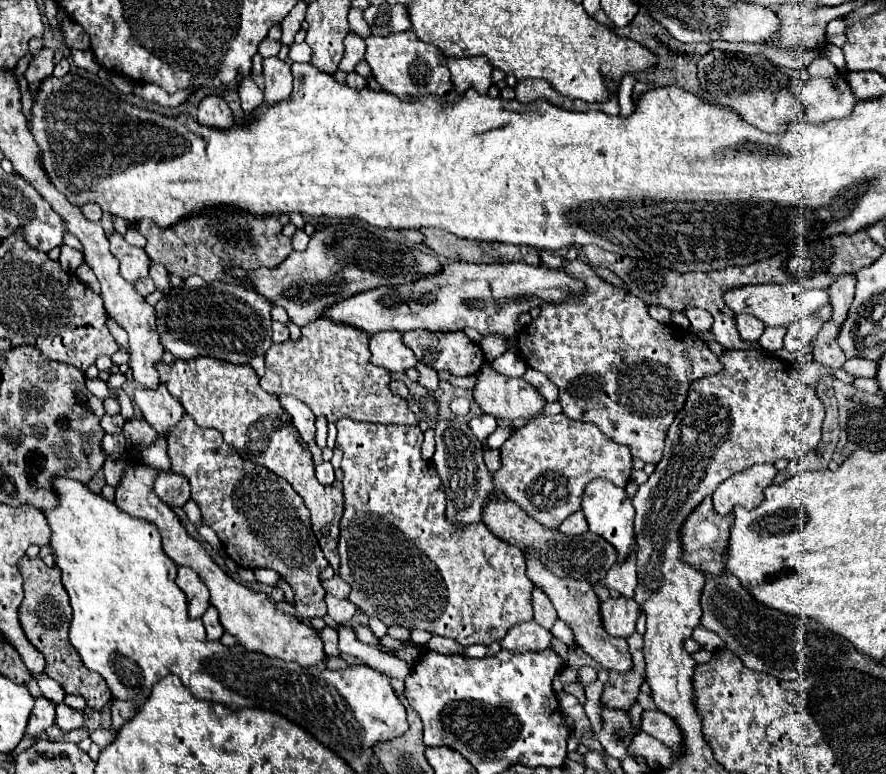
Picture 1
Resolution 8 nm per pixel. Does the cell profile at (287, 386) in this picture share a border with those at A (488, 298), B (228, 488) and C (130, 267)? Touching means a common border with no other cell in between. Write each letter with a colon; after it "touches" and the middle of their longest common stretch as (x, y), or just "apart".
A: touches (346, 323)
B: apart
C: apart

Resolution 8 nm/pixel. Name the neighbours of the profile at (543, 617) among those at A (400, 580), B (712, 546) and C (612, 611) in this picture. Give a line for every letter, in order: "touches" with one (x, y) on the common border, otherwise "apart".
A: touches (531, 603)
B: apart
C: apart

